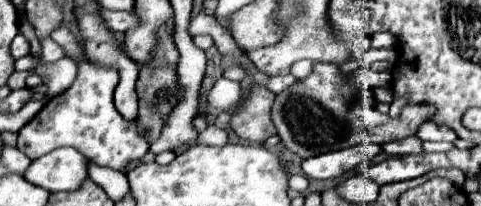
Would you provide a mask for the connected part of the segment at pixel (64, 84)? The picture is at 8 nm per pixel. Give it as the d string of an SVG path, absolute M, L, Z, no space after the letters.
M62 58L54 64L44 64L36 68L36 74L48 74L50 76L50 96L62 94L66 88L70 88L70 84L76 80L78 72L78 62L74 62L72 58Z

